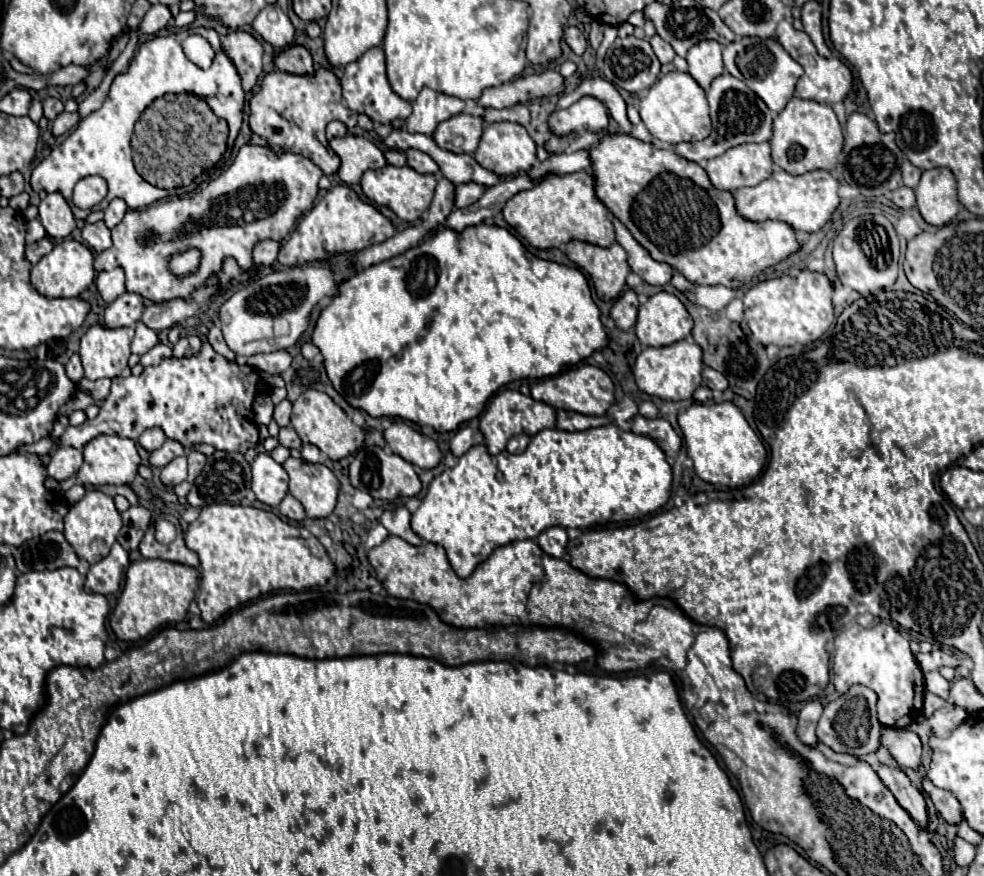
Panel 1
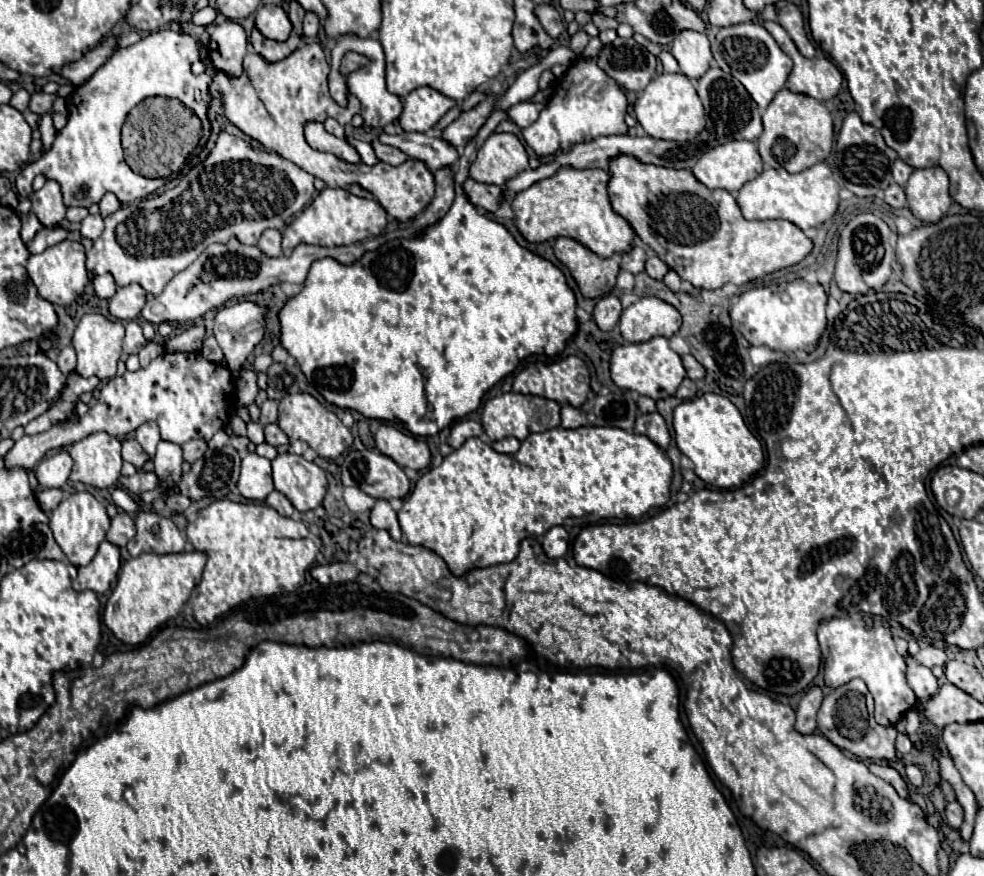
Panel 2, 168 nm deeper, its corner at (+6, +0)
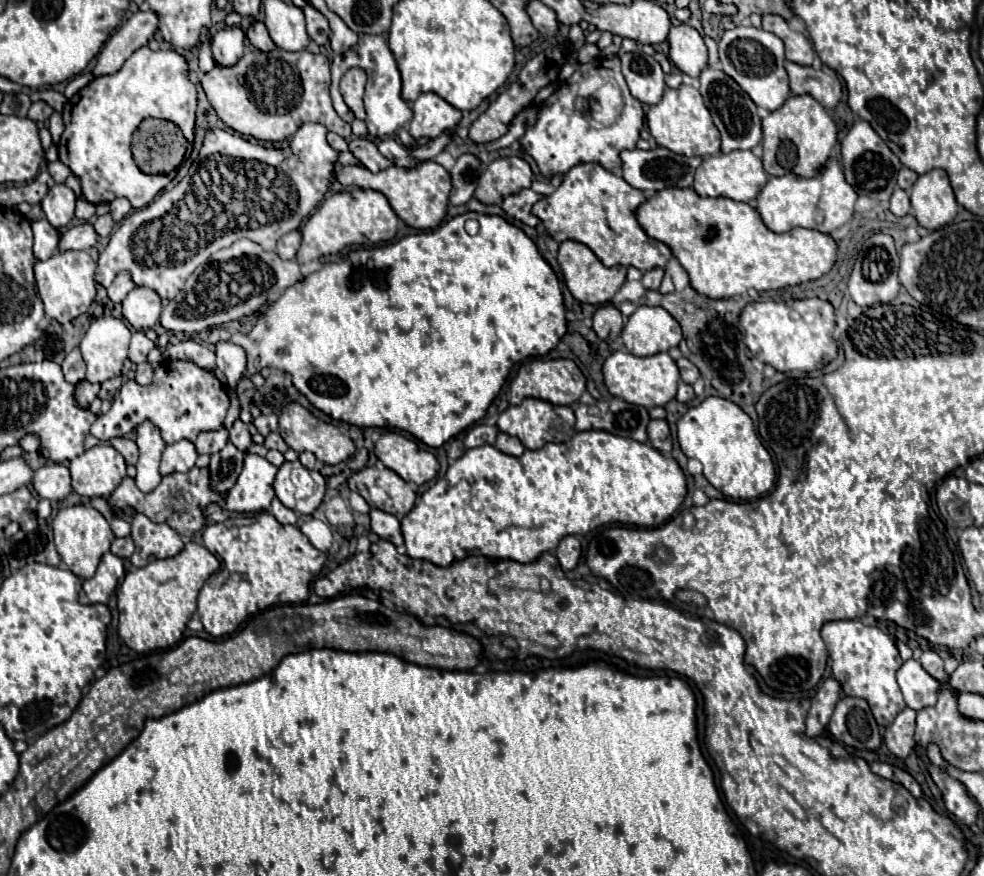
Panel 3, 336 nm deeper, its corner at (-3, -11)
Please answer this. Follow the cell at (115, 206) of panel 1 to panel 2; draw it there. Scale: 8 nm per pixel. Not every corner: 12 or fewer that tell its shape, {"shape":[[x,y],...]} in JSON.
{"shape":[[105,194],[99,202],[101,216],[107,218],[121,208],[115,194]]}

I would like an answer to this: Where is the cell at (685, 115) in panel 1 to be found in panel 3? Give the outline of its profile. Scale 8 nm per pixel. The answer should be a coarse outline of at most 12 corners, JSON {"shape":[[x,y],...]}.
{"shape":[[666,89],[646,113],[660,147],[686,157],[720,153],[698,89]]}

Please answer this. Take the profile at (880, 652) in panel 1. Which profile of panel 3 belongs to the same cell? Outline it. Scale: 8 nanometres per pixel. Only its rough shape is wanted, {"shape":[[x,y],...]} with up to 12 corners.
{"shape":[[858,619],[828,621],[834,677],[880,727],[906,707],[896,643]]}

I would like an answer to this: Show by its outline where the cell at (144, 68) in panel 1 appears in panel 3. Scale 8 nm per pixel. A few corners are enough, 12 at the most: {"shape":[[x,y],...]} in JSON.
{"shape":[[136,49],[64,105],[60,161],[90,203],[146,207],[172,179],[130,141],[148,117],[194,141],[196,87]]}

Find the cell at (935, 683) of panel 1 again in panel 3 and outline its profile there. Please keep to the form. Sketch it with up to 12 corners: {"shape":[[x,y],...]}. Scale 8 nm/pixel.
{"shape":[[908,659],[896,671],[906,705],[936,705],[940,683]]}

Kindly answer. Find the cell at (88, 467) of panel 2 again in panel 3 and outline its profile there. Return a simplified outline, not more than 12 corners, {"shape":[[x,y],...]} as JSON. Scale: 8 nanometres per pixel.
{"shape":[[104,443],[70,461],[80,497],[108,497],[126,477]]}

